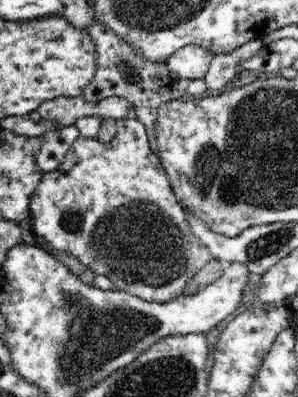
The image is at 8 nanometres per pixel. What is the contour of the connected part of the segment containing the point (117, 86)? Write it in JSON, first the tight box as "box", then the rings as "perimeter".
{"box":[82,19,183,157],"perimeter":[[[94,19],[89,26],[90,37],[94,40],[97,54],[97,70],[93,80],[84,88],[82,95],[86,102],[100,102],[101,99],[113,96],[124,97],[134,106],[136,119],[144,124],[145,132],[150,143],[151,150],[159,157],[155,125],[157,112],[162,104],[173,101],[175,97],[183,97],[182,93],[175,89],[178,77],[173,77],[165,61],[151,61],[144,58],[136,48],[126,44],[116,36],[107,25],[103,25],[101,19]]]}

